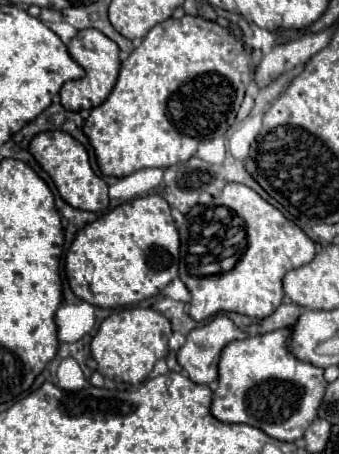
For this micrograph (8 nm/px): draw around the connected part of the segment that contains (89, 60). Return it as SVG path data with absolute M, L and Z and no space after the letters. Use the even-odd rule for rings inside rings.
M87 28L87 30L77 32L77 36L67 44L67 50L69 50L71 58L85 70L85 76L81 80L71 80L71 82L63 84L63 88L59 92L61 104L67 110L75 110L75 112L91 110L91 108L99 106L115 86L119 66L121 66L121 62L119 62L119 46L113 40L109 40L105 34L101 34L99 30Z

